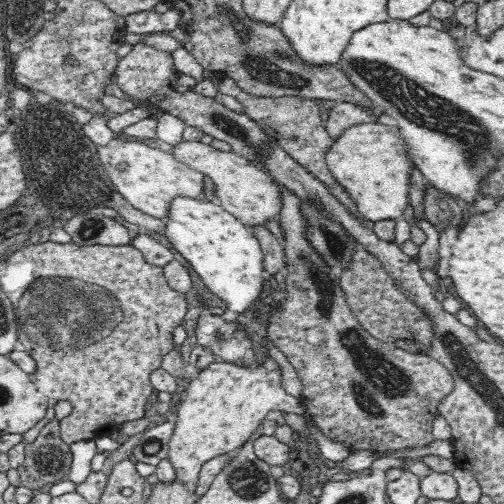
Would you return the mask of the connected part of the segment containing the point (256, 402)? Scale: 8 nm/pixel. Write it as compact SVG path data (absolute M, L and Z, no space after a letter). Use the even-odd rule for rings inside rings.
M214 359L205 368L192 369L185 385L184 400L175 410L175 425L169 440L168 459L178 481L193 488L202 465L215 456L241 448L262 427L268 413L273 411L306 415L303 400L290 396L282 385L280 365L270 370L264 362L250 367Z

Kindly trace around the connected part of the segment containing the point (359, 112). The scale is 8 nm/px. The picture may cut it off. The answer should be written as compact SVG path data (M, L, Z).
M338 102L337 105L330 109L324 126L328 135L335 141L342 136L345 128L363 122L376 123L377 118L375 118L375 114L365 110L365 108L360 108L359 105Z

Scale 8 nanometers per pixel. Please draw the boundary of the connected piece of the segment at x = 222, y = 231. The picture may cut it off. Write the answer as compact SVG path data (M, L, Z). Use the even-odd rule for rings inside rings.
M180 195L171 198L168 214L162 220L164 222L163 238L172 244L173 251L182 254L205 286L228 305L228 309L222 316L223 322L226 324L235 322L238 314L244 312L250 306L250 302L256 300L262 283L264 283L261 276L264 271L262 251L251 227L224 211L217 201L207 202L203 198L196 199Z

